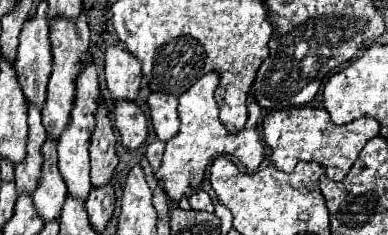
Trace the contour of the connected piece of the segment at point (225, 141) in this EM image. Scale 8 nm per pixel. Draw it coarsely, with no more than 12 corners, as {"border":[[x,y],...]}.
{"border":[[205,74],[179,98],[179,132],[165,144],[155,178],[169,204],[201,188],[211,156],[247,170],[263,162],[261,108],[229,134]]}

